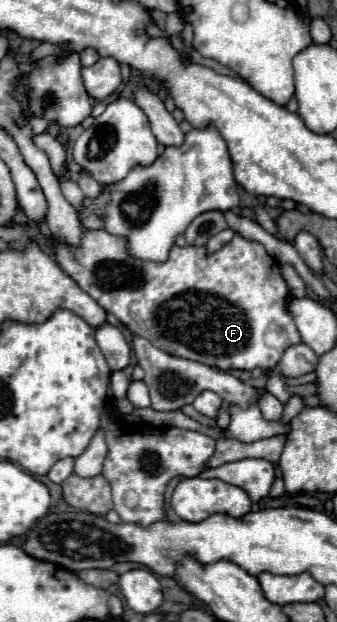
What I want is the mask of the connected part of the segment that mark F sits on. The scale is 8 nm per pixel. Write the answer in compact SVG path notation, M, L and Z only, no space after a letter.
M86 230L78 248L66 244L56 246L56 262L86 294L90 294L106 312L112 312L130 332L178 358L196 360L220 370L270 370L282 356L282 348L272 348L270 344L286 344L288 348L302 342L286 308L290 288L280 274L278 262L262 244L246 240L240 234L212 254L208 254L204 246L172 246L168 260L154 264L130 256L130 252L126 252L126 238L110 236L106 230Z

